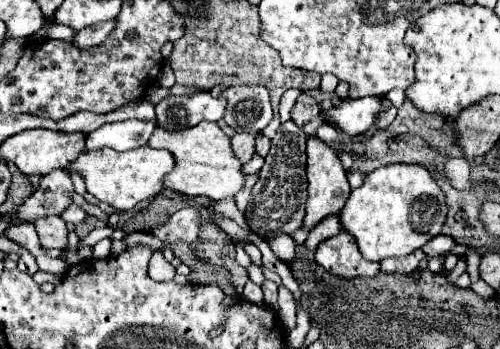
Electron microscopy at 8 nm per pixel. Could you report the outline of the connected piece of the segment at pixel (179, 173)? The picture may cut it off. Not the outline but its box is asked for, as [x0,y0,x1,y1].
[150,121,246,201]

